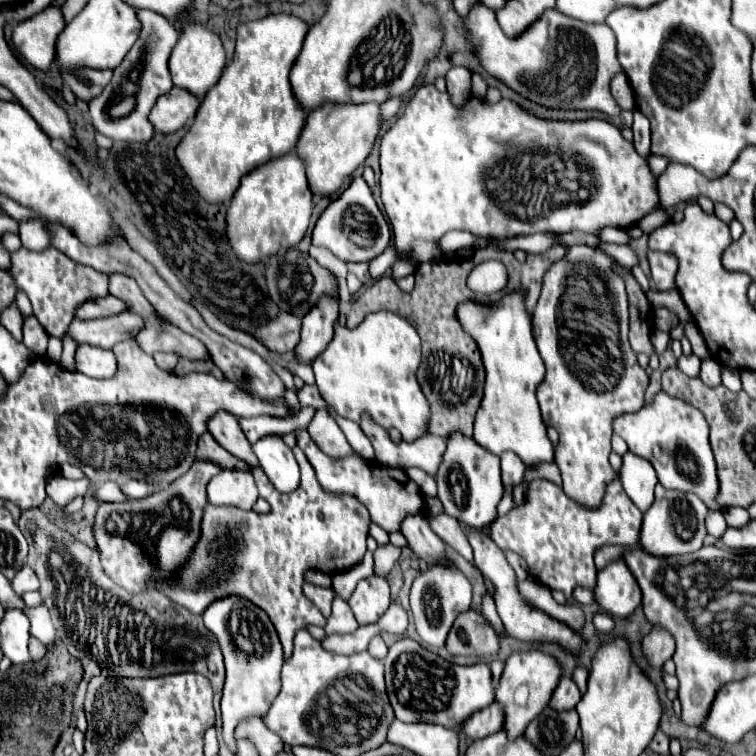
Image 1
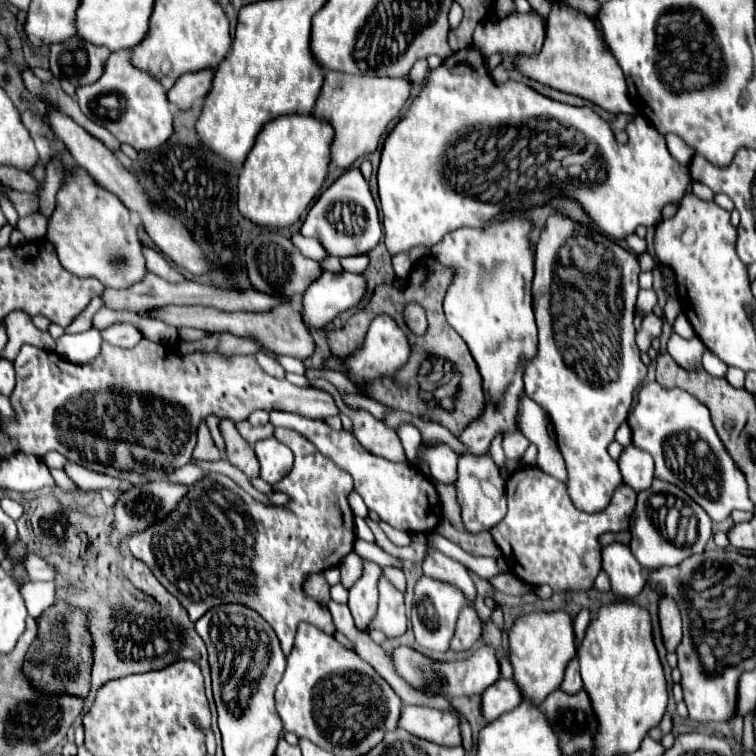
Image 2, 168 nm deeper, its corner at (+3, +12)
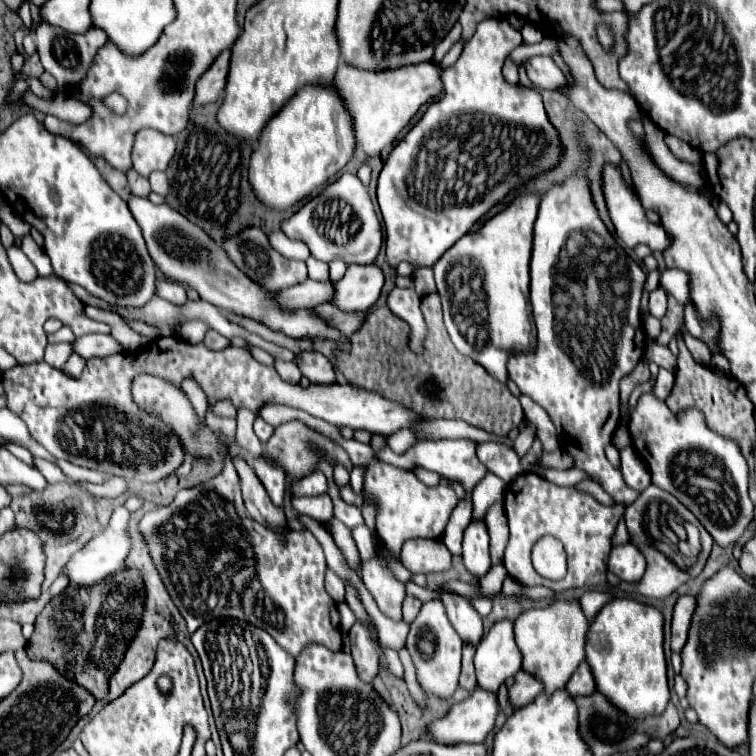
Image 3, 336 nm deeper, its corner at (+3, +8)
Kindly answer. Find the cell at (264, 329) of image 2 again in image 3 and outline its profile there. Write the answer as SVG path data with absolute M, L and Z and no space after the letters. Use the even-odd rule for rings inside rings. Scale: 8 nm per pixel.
M318 350L302 352L294 358L294 362L312 384L334 384L336 382L336 374L334 374L330 360ZM298 362L302 362L302 364L298 364Z

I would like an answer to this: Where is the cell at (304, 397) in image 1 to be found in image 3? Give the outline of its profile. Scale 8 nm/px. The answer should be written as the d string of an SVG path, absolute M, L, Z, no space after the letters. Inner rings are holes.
M275 358L274 367L280 377L291 384L298 384L302 378L300 369L294 362L286 362Z

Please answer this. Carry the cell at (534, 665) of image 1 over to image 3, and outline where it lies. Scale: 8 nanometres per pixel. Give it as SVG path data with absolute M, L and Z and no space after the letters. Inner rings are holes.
M558 600L548 608L522 612L514 620L516 644L522 652L522 670L532 672L532 676L536 676L544 684L546 696L552 696L550 692L562 690L570 680L572 672L584 660L586 632L588 632L588 620L578 600L572 600L572 602Z

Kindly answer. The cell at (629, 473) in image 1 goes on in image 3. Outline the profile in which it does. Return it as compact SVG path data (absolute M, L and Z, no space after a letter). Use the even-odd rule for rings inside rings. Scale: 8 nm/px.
M628 446L620 452L622 456L622 466L620 472L624 476L624 482L636 490L636 492L644 492L644 488L650 484L650 472L648 466L644 466L644 460L638 456L638 452Z

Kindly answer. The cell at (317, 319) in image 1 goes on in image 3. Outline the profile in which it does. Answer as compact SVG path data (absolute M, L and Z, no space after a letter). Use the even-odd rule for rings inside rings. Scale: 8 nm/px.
M376 264L348 266L342 280L332 282L332 304L344 308L344 312L366 312L380 296L384 276Z

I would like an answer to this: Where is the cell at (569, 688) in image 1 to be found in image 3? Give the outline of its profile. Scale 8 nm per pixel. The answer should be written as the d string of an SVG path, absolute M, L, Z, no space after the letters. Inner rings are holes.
M582 662L578 666L578 670L572 674L570 682L566 684L566 692L570 696L586 696L586 694L592 694L596 690L594 686L594 678L590 674L590 668L586 662Z

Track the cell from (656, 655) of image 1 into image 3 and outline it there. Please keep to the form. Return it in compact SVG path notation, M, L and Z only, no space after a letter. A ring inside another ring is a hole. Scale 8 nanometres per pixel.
M680 596L676 606L674 606L674 614L672 614L672 652L680 652L686 636L688 636L688 626L690 626L690 618L692 612L696 608L696 600L694 596Z

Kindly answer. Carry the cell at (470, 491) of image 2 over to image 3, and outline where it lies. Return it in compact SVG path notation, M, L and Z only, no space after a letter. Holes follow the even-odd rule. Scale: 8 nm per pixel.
M484 518L470 520L466 532L464 532L464 542L462 542L462 556L466 568L474 576L484 576L486 570L490 568L490 554L488 554L488 528Z

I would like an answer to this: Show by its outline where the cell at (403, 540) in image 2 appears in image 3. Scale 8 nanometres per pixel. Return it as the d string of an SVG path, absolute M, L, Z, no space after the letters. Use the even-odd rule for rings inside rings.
M408 540L400 550L400 560L410 572L444 572L452 568L452 554L440 540Z

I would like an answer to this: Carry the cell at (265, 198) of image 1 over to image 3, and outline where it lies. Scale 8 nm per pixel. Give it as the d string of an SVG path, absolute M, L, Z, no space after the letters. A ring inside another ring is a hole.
M308 86L302 88L266 126L260 136L258 148L252 152L250 168L248 168L248 182L252 184L252 190L256 198L272 208L272 210L288 210L300 200L304 200L308 194L322 188L332 176L336 176L346 162L354 154L354 132L352 122L348 118L348 112L344 110L340 98L328 88L328 86Z

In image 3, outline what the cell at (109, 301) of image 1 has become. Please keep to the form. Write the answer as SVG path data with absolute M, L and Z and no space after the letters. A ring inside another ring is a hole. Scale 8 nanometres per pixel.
M306 280L304 284L280 290L274 296L274 302L280 310L290 310L290 308L314 308L322 302L328 302L330 298L332 298L332 282Z

